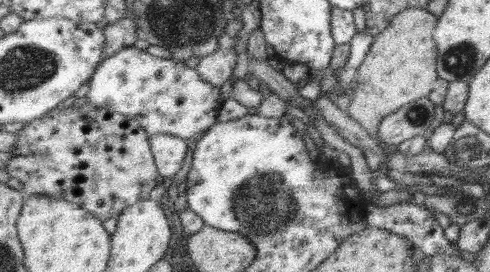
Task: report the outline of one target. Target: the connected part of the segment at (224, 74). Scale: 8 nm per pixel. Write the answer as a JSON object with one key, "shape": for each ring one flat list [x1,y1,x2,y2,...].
{"shape":[[226,32,220,38,220,48,207,57,203,57,197,69,214,86,229,83,237,67,237,39]]}

